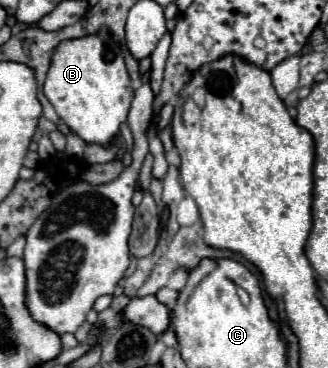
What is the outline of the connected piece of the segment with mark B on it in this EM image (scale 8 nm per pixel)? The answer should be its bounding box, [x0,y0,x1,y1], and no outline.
[44,30,134,146]

